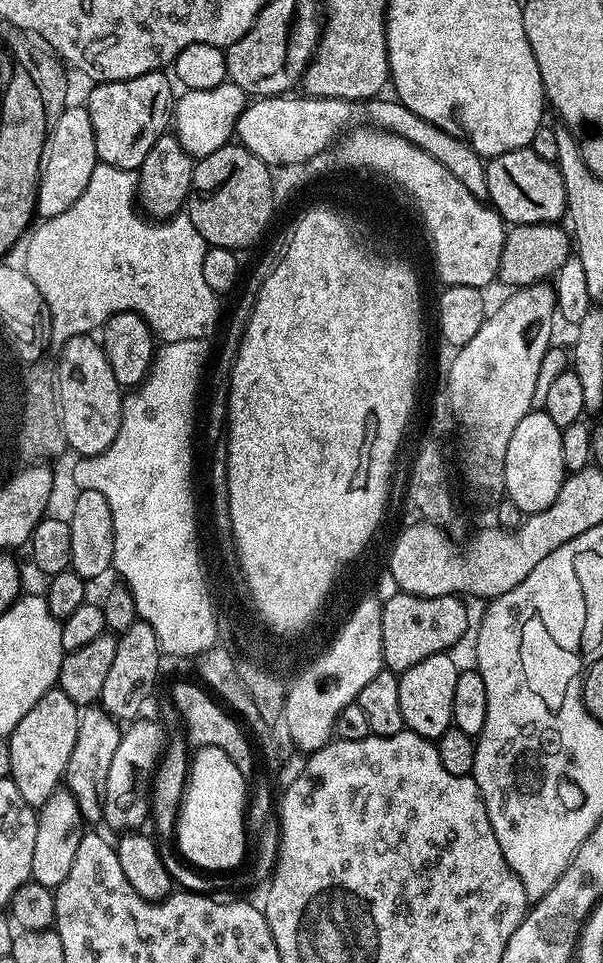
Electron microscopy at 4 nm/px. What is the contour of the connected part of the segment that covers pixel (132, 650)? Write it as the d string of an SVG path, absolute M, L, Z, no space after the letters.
M136 619L125 632L116 636L114 662L106 673L106 683L102 685L99 707L109 712L117 722L131 722L141 715L144 703L156 684L156 675L160 672L162 653L160 643L152 627L142 619Z

